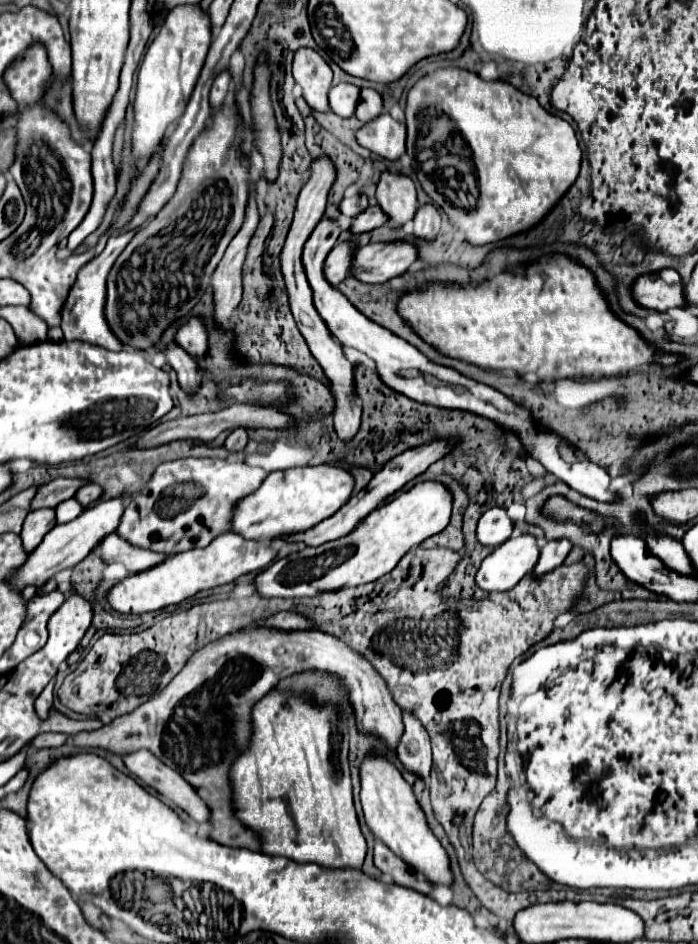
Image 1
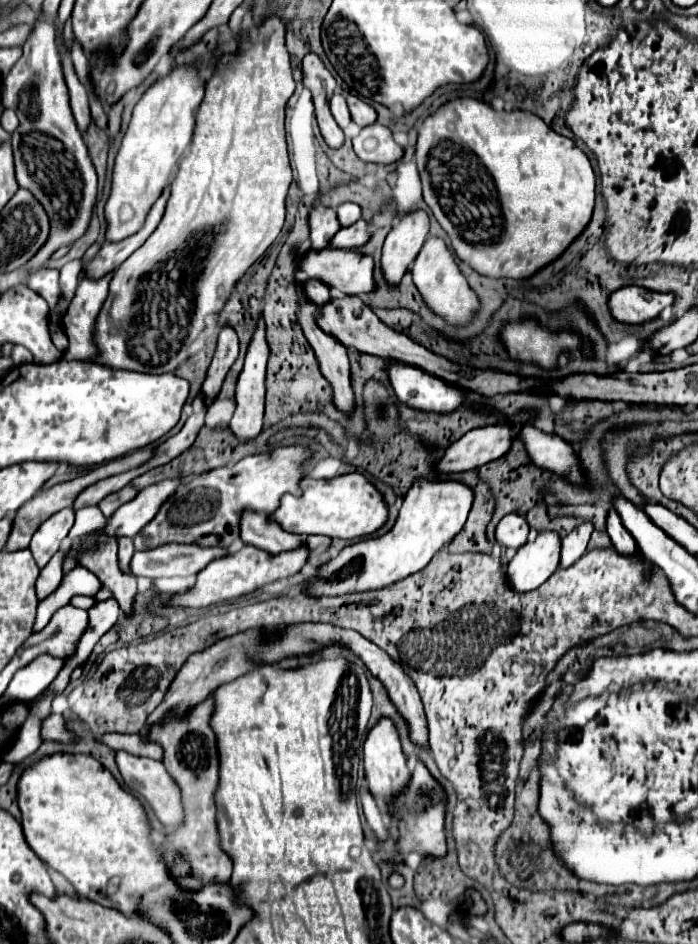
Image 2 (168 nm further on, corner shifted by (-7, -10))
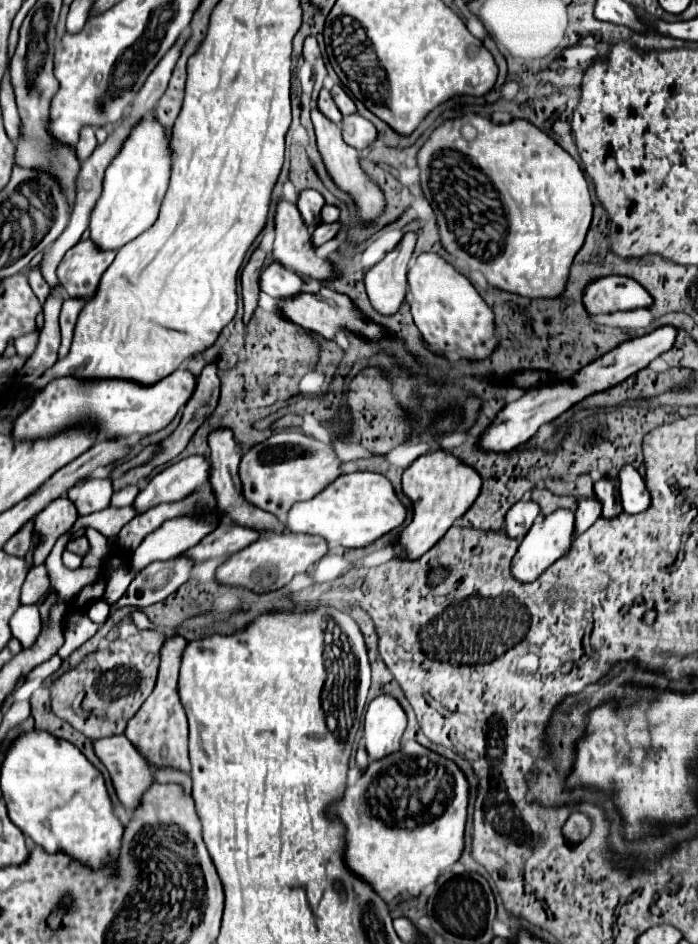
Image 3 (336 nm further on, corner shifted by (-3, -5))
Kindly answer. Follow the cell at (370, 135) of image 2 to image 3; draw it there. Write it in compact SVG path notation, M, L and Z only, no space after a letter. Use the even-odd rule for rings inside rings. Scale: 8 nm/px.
M350 114L342 118L342 136L344 136L344 142L350 144L352 148L364 150L368 148L370 142L376 140L376 128L360 114Z

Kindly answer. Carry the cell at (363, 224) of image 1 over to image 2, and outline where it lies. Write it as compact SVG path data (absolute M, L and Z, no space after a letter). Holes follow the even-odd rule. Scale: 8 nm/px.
M360 219L356 221L354 225L350 227L344 227L340 229L334 239L332 239L332 247L338 247L338 249L356 249L356 247L362 247L370 241L370 231L368 231L368 221Z

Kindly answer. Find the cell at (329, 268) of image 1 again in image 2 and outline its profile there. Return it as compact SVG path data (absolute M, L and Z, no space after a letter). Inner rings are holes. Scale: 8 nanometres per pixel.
M306 279L304 291L306 291L306 297L318 305L326 305L332 299L330 287L326 287L326 283L322 283L318 279Z

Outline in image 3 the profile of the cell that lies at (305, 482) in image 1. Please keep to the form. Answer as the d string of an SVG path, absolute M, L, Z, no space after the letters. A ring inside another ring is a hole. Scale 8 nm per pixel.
M374 472L342 474L324 492L308 502L298 502L288 512L292 532L322 536L328 542L338 542L344 548L364 548L394 528L402 526L408 508L398 500L390 480Z

